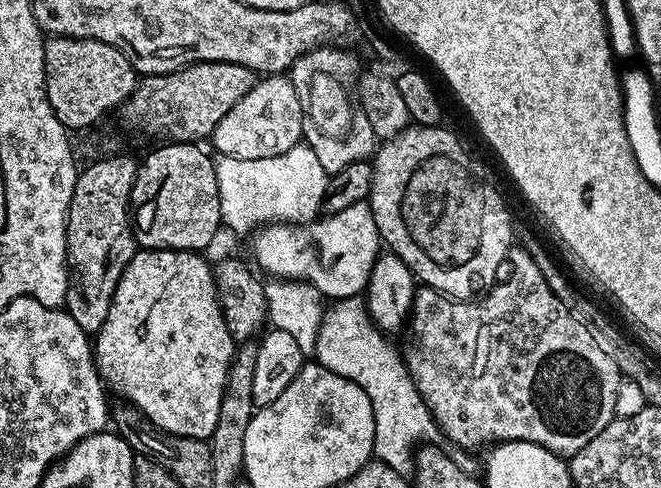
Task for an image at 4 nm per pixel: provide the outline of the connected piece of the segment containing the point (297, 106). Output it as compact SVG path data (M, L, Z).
M268 74L257 79L256 84L240 102L234 102L234 110L214 126L210 143L221 156L238 159L274 158L286 154L301 143L304 135L304 107L300 95L284 74Z

